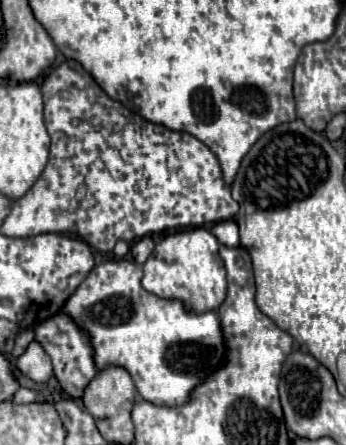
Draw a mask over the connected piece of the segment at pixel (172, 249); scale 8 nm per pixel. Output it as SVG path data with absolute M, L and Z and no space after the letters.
M202 227L166 235L144 263L142 287L158 297L182 301L190 313L216 311L226 295L226 269L218 255L216 237Z

